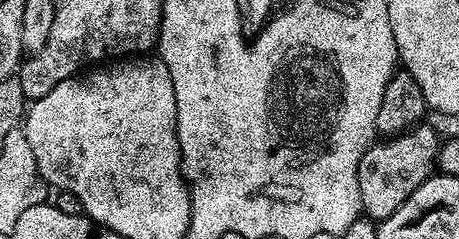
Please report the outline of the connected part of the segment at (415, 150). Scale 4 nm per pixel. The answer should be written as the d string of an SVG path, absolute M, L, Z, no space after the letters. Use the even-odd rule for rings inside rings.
M417 124L411 130L404 131L403 134L397 134L389 137L387 140L377 141L368 147L368 151L362 156L362 160L358 160L360 208L369 219L383 220L391 216L394 212L398 212L398 208L402 208L402 204L406 204L409 196L426 179L432 177L436 170L436 157L438 156L438 148L440 147L442 138L441 135L436 135L434 127L428 125Z

